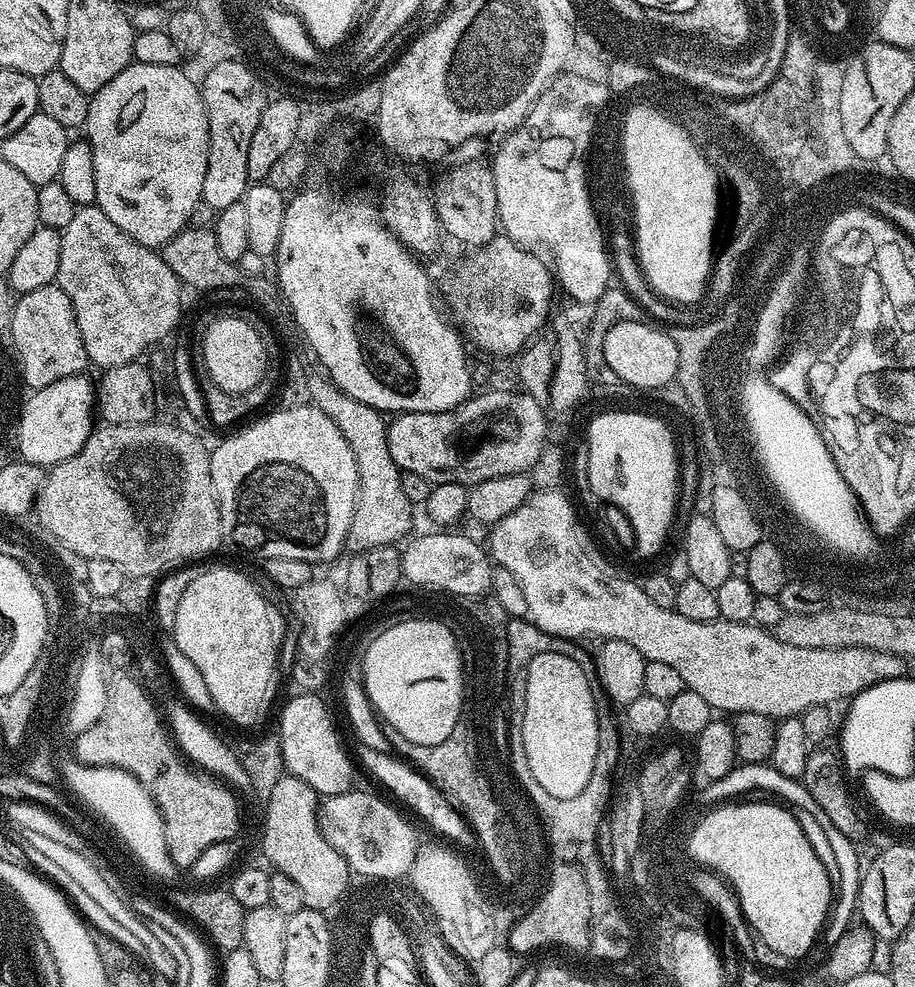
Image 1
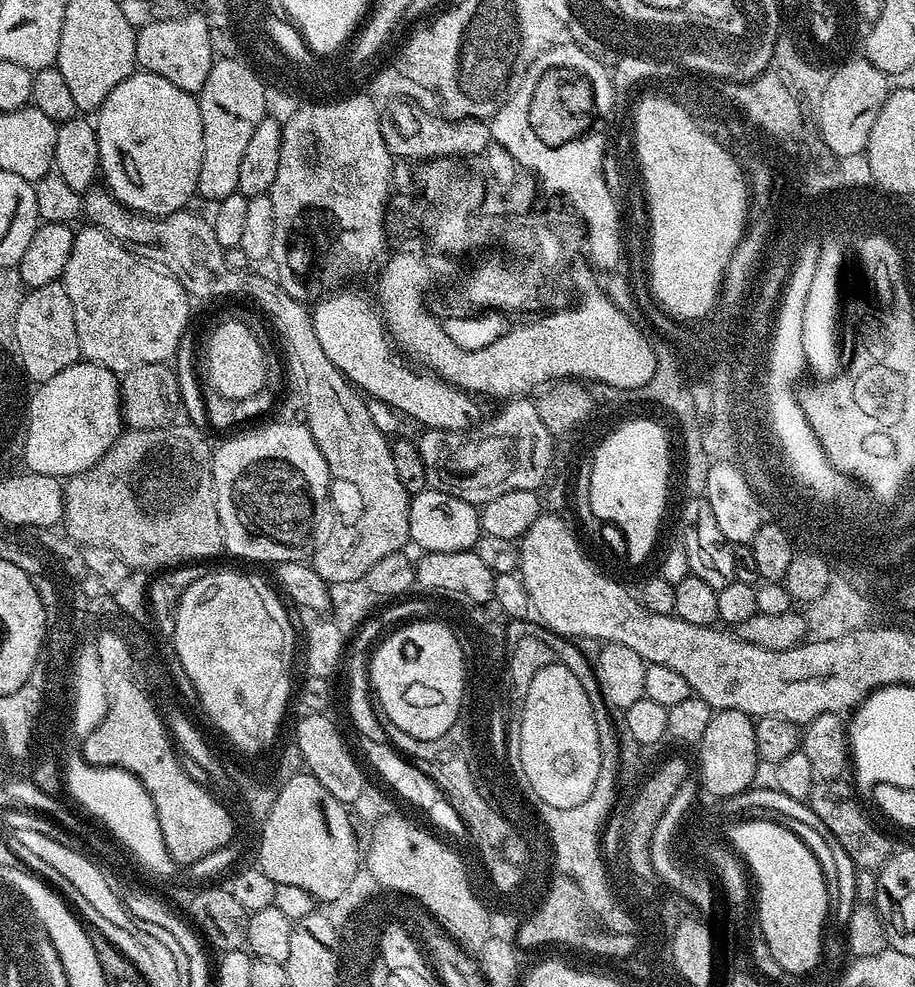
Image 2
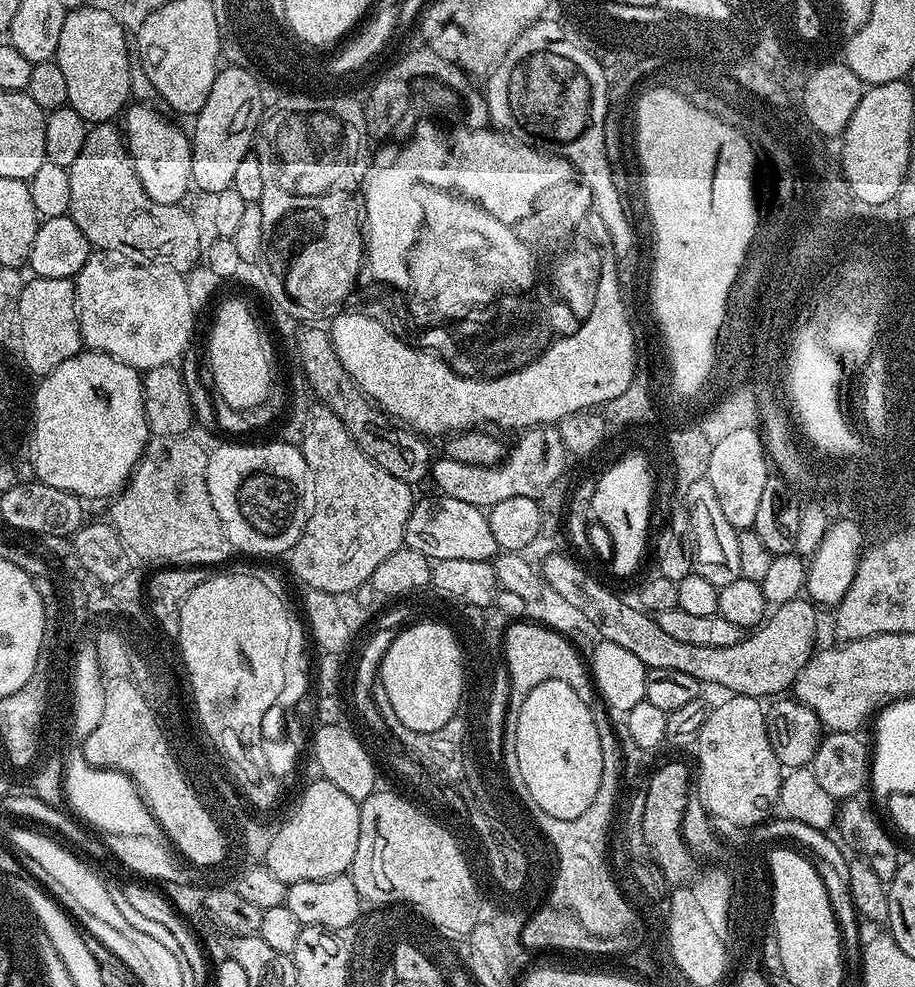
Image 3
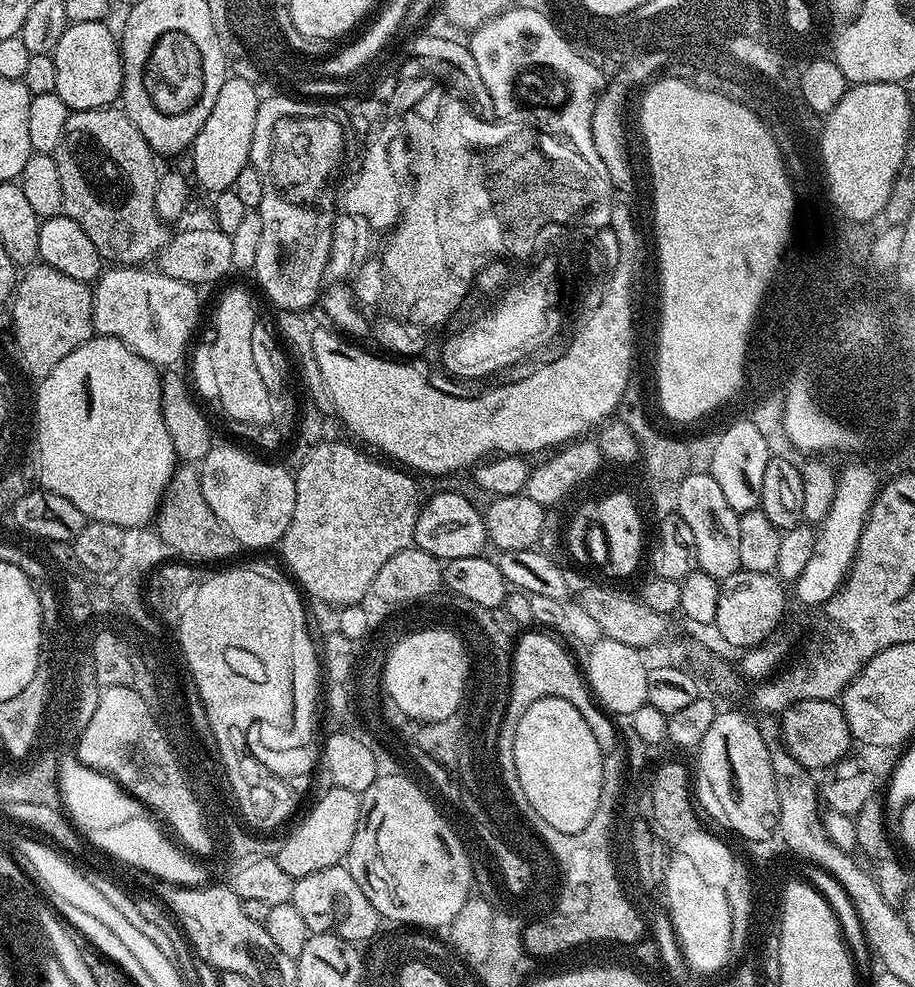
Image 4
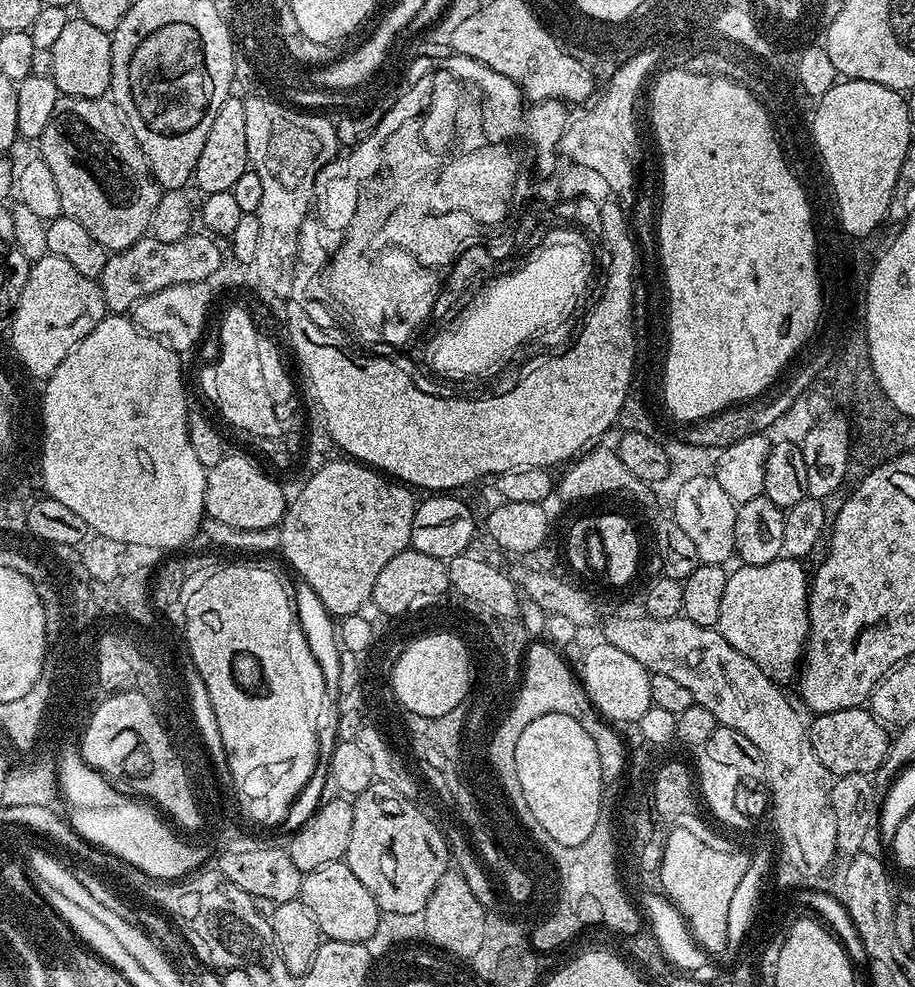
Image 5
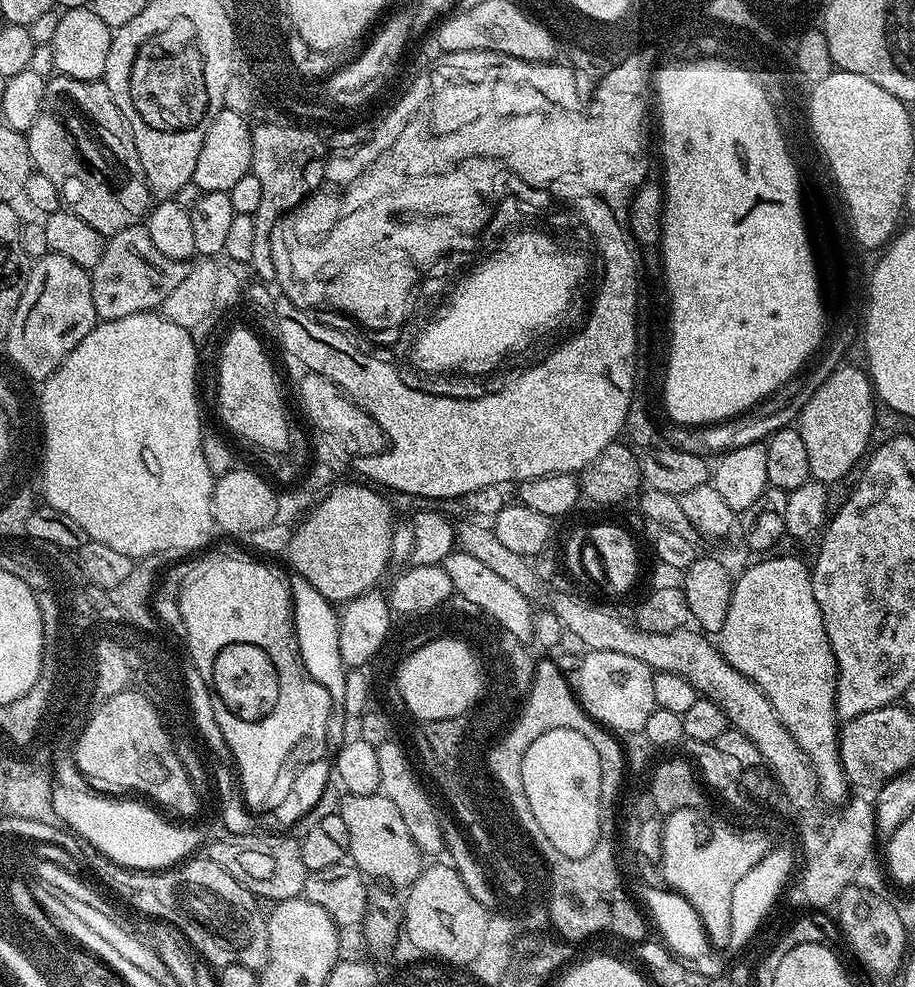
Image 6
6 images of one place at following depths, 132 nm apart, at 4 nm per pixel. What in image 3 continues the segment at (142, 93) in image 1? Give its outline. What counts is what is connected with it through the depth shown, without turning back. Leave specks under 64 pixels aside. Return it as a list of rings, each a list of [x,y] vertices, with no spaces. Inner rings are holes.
[[[134,104],[123,113],[122,131],[128,153],[134,162],[134,170],[138,174],[138,182],[142,182],[142,190],[146,190],[146,194],[150,194],[154,202],[181,203],[183,196],[193,187],[192,142],[189,133],[164,120],[162,113],[155,112],[144,104]]]

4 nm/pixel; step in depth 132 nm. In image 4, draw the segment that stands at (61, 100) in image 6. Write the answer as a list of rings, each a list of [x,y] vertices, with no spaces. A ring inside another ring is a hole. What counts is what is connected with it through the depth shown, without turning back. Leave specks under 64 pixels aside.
[[[116,106],[72,112],[54,155],[62,181],[63,215],[74,218],[86,230],[100,257],[116,266],[140,266],[160,255],[170,239],[169,225],[154,210],[154,190],[161,173],[156,172],[157,157],[152,147],[126,113]]]

